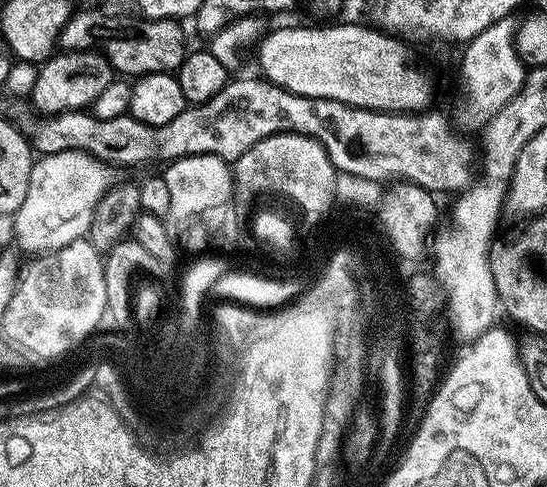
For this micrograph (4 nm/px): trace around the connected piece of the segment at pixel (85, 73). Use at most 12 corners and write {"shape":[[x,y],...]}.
{"shape":[[62,50],[40,64],[40,112],[80,111],[114,80],[100,50]]}

